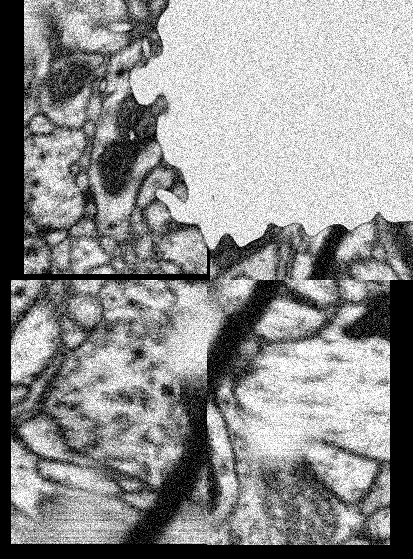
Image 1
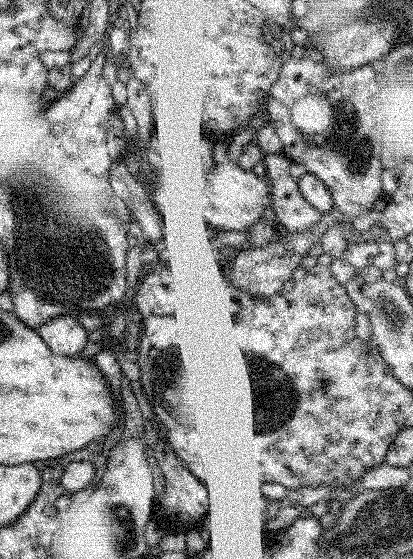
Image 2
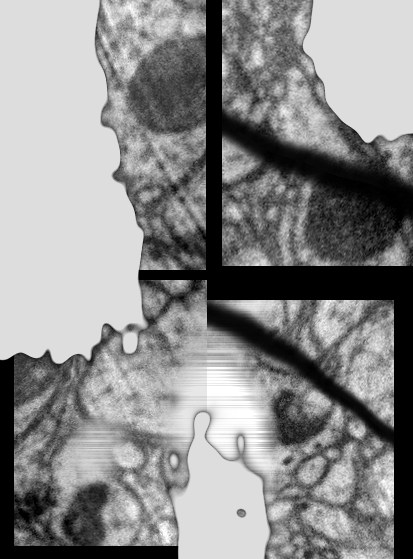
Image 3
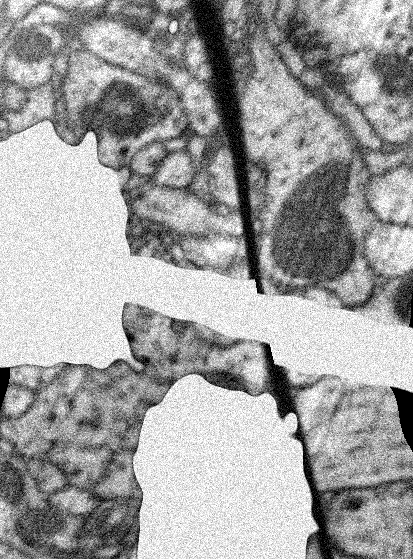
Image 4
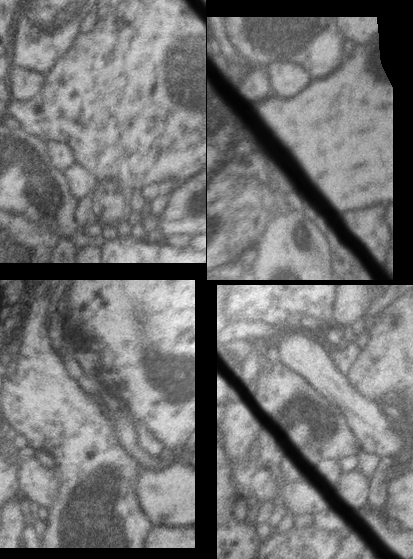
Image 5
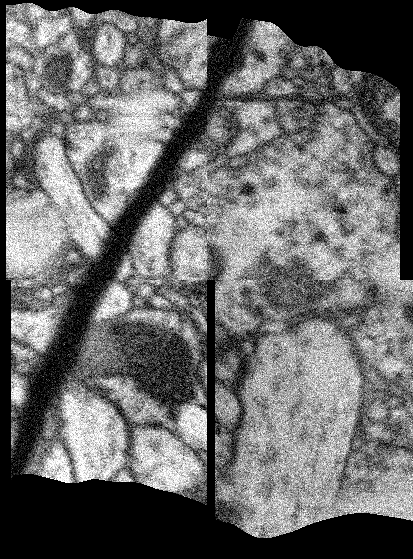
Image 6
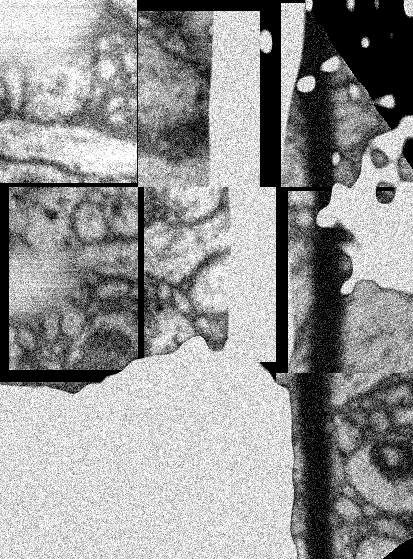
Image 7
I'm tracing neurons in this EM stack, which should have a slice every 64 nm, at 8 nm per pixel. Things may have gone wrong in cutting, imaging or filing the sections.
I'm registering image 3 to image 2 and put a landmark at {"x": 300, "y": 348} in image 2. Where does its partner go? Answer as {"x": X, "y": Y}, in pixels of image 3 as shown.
{"x": 129, "y": 37}

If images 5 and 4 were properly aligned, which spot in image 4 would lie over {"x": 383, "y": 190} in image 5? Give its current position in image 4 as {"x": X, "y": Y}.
{"x": 411, "y": 468}

